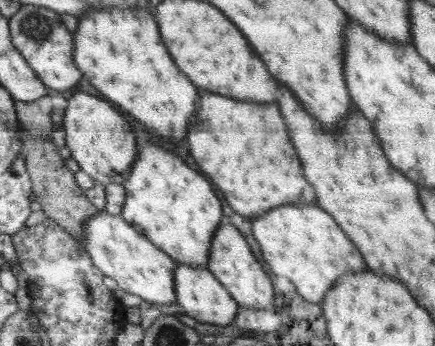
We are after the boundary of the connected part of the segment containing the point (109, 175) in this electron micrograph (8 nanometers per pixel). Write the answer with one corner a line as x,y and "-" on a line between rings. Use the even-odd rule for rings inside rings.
76,92
65,102
63,127
66,133
66,148
70,150
72,160
80,166
80,170
90,175
96,182
104,186
114,183
123,185
128,181
136,159
136,142
130,132
130,124
126,118
112,108
112,104
100,98

